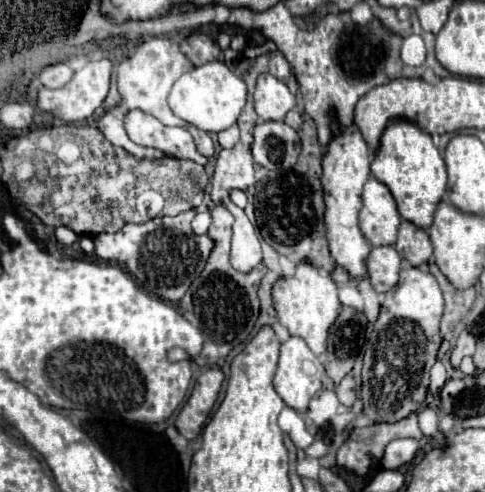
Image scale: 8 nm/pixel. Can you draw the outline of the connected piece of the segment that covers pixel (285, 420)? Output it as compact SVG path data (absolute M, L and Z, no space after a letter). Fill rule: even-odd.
M285 406L285 408L281 410L279 426L281 426L283 432L287 432L287 434L291 436L293 444L295 444L297 448L301 448L301 450L305 450L307 446L311 446L311 442L315 440L315 438L307 432L305 422L303 422L303 418L299 416L299 412L293 410L293 408L289 408L289 406Z

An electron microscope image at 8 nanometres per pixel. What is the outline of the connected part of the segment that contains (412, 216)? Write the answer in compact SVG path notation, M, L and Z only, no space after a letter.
M391 118L379 138L379 146L371 162L371 172L379 182L389 186L403 220L411 220L413 224L419 224L419 228L431 226L435 208L439 200L445 198L447 170L443 156L425 130L407 118Z

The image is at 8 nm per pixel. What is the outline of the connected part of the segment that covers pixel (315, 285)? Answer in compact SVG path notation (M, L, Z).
M299 262L295 274L289 278L279 278L273 284L273 308L277 312L279 322L289 330L291 336L299 336L307 342L307 346L315 354L323 354L327 346L327 332L329 326L335 322L341 302L337 298L337 284L331 278L331 272L323 268L315 268L309 262Z

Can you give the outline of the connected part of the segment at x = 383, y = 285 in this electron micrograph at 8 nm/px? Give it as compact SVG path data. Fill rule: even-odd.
M377 246L367 258L367 272L377 292L391 290L399 280L401 256L393 246Z

